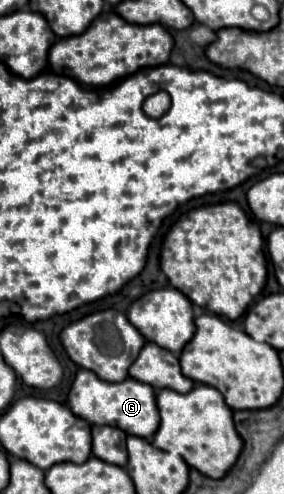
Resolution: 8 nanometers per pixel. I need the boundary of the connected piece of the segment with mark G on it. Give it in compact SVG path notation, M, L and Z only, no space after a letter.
M79 370L75 382L67 396L71 412L81 416L91 424L111 424L127 434L151 438L159 428L159 412L155 404L155 390L149 384L139 384L139 380L125 378L123 382L111 384L99 380L91 370Z

